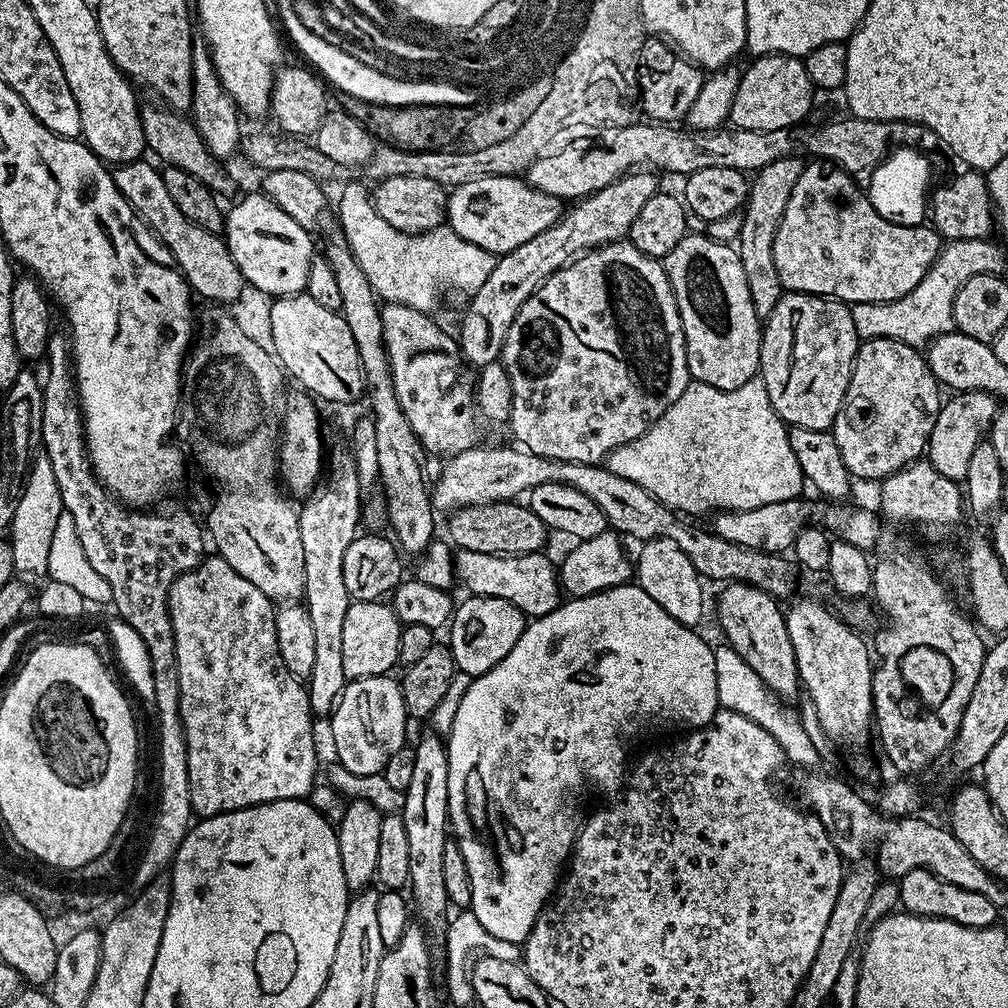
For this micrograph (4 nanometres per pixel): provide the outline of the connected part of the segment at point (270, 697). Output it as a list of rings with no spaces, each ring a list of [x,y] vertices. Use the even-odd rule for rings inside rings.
[[[218,554],[205,555],[194,570],[184,572],[172,584],[168,595],[168,609],[174,626],[174,642],[178,658],[178,684],[180,686],[180,721],[186,738],[186,756],[190,770],[190,802],[197,817],[217,816],[223,812],[236,812],[253,804],[269,804],[275,800],[303,800],[311,793],[316,776],[316,740],[312,737],[314,717],[308,701],[307,687],[288,672],[278,646],[276,608],[274,602],[254,582],[246,582],[230,562]]]

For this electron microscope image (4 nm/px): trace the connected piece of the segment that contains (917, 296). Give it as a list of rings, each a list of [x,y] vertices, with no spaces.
[[[992,238],[947,241],[941,247],[940,256],[933,262],[926,278],[922,278],[922,282],[918,282],[910,294],[902,294],[902,298],[894,302],[858,302],[851,305],[854,330],[860,335],[861,341],[886,338],[903,344],[924,346],[937,336],[953,331],[956,323],[952,311],[958,290],[970,278],[974,278],[974,274],[1000,274],[1005,271],[1004,252],[994,241]]]

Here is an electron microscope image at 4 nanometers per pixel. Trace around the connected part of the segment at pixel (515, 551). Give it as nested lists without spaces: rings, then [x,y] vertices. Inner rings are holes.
[[[497,500],[491,504],[475,504],[458,508],[447,517],[447,539],[459,550],[474,550],[478,554],[495,556],[521,556],[539,552],[545,546],[550,530],[524,502]]]

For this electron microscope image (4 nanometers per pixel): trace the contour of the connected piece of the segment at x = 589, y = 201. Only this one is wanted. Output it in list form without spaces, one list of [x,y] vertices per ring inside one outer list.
[[[637,170],[621,176],[615,184],[598,190],[592,196],[583,197],[575,206],[569,207],[560,221],[550,230],[542,230],[530,242],[522,242],[518,250],[503,253],[497,259],[490,278],[482,282],[477,292],[471,293],[468,309],[464,312],[464,321],[458,331],[458,343],[461,357],[473,364],[476,370],[484,368],[490,362],[500,360],[504,351],[504,339],[518,314],[522,302],[530,298],[559,268],[565,268],[577,256],[623,240],[628,235],[631,223],[641,213],[642,206],[658,191],[658,185],[651,171]]]

